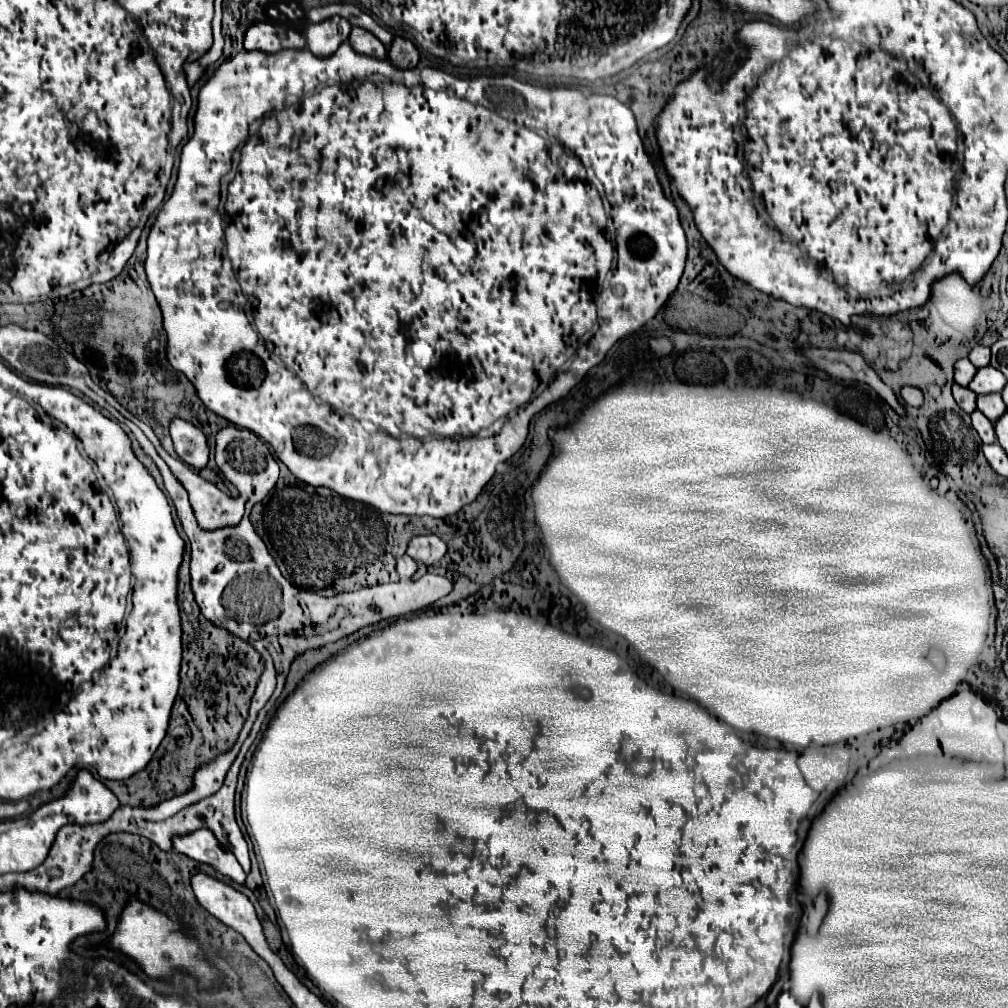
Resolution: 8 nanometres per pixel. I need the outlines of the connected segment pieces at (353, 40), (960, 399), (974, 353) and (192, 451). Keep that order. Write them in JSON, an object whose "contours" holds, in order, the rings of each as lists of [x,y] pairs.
{"contours":[[[[354,26],[350,32],[350,46],[360,52],[360,54],[368,54],[368,56],[376,56],[376,58],[386,58],[386,48],[384,44],[368,30]]],[[[954,384],[952,386],[952,394],[954,394],[954,398],[956,398],[956,402],[960,404],[962,410],[966,410],[968,414],[972,414],[976,410],[976,394],[970,388]]],[[[974,346],[968,354],[968,360],[976,366],[976,368],[982,368],[982,366],[988,366],[990,364],[990,348],[986,346]]],[[[174,418],[170,422],[170,436],[174,442],[176,454],[192,468],[202,470],[208,464],[210,446],[206,442],[206,436],[200,428],[196,428],[192,422],[186,422],[182,418]]]]}

